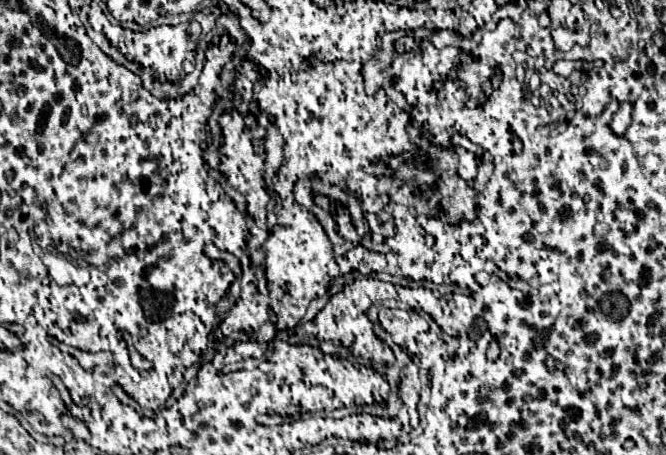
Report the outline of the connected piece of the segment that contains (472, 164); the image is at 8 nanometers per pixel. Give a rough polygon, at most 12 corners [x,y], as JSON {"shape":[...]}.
{"shape":[[458,148],[459,177],[470,186],[476,184],[478,160]]}

